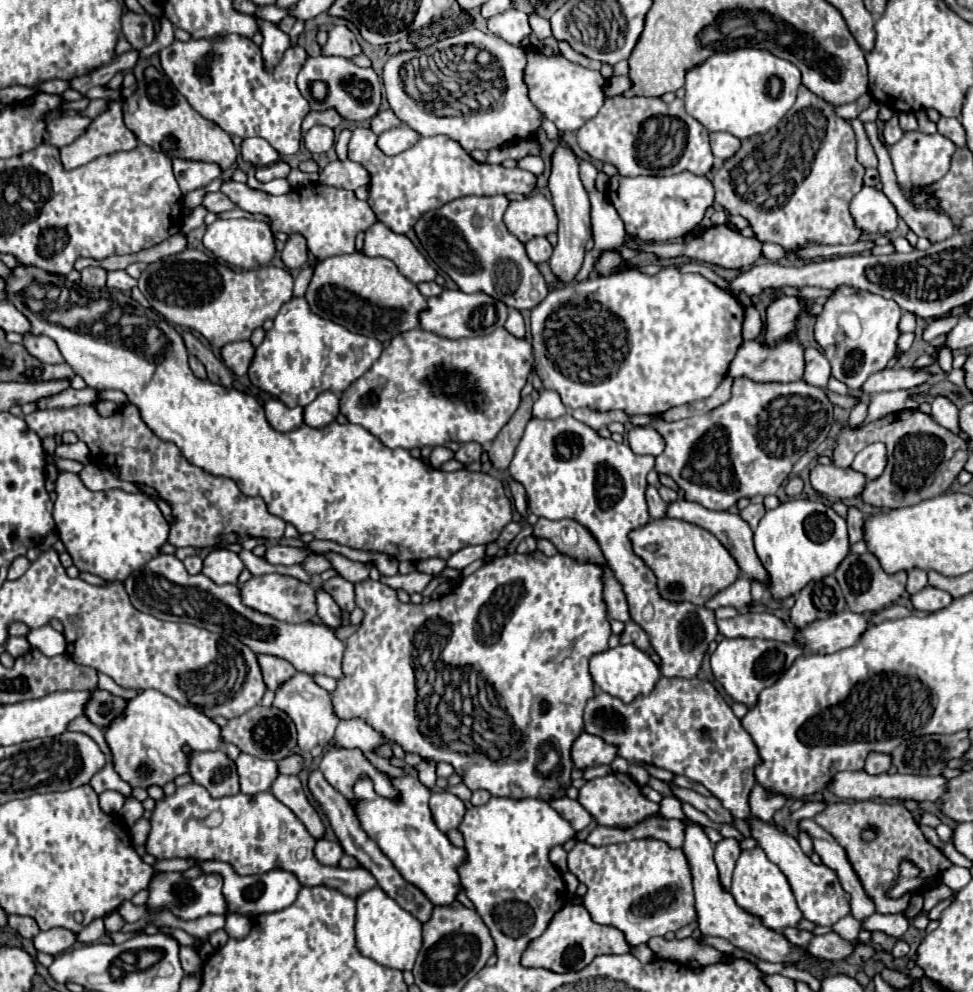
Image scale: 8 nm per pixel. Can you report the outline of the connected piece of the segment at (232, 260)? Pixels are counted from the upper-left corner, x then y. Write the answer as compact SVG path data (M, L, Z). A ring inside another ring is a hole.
M239 218L239 220L215 220L211 226L207 226L205 236L203 236L203 246L213 252L217 258L225 260L231 266L239 268L259 268L271 262L275 256L275 242L269 226L261 220L249 220L249 218Z

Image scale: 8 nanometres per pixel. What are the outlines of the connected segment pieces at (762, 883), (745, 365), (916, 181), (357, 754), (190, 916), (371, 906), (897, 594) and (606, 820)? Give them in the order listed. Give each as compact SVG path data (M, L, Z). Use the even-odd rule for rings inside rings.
M759 846L751 850L743 850L741 856L737 858L735 870L733 870L731 896L745 912L759 918L765 928L771 928L777 932L789 926L797 926L799 920L803 918L785 874L779 870L777 864L769 862L769 858L765 856L765 852Z
M751 340L751 342L743 342L737 350L737 356L733 358L731 366L729 366L729 376L731 378L751 378L755 382L795 382L801 380L803 376L803 346L799 342L791 342L791 340L781 340L775 346L769 346L761 340Z
M919 130L905 132L903 138L889 148L893 170L897 176L897 186L903 192L911 192L915 188L929 186L929 184L937 182L939 178L943 178L947 174L949 162L951 162L951 156L955 150L957 150L955 144L951 144L951 140L947 140L945 136L941 136L937 132L935 134L923 134Z
M347 748L329 750L323 754L319 770L323 772L325 780L335 790L339 790L345 798L351 798L351 794L353 794L351 788L353 788L355 780L361 776L369 776L375 782L375 792L379 796L385 796L385 798L397 796L395 788L387 780L387 774L379 772L375 766L371 766L365 760L365 756L361 754L361 750L347 750Z
M157 872L149 884L149 898L145 902L147 910L151 914L159 914L161 910L169 910L175 914L179 920L195 920L207 914L225 914L227 904L221 894L223 878L215 874L215 884L213 878L203 874L199 878L185 878L183 872Z
M379 886L357 896L357 914L355 914L355 932L357 932L357 950L375 960L381 966L395 970L411 970L421 948L421 922L403 910L393 898L389 898Z
M865 552L865 554L859 554L859 556L857 554L847 556L839 564L839 568L835 570L835 578L837 578L837 582L843 590L843 596L845 596L851 612L859 612L859 614L871 612L873 614L873 612L879 612L885 606L889 606L889 604L893 604L901 598L901 594L905 592L907 574L905 572L897 572L897 574L883 572L877 558L871 552Z
M607 774L603 778L593 778L589 780L581 790L579 790L579 804L597 820L601 826L609 828L633 828L635 824L647 820L647 818L661 818L659 814L659 804L651 802L643 796L639 784L631 780L627 774Z

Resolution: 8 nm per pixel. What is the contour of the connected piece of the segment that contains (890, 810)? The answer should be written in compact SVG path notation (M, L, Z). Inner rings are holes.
M865 800L865 802L835 802L829 804L821 814L817 814L813 818L823 830L827 830L847 852L847 858L851 860L851 866L855 868L855 872L859 872L859 880L863 880L863 888L867 888L867 896L877 896L877 910L889 910L887 906L883 906L883 898L885 896L885 884L879 884L879 880L875 880L875 868L881 870L891 870L895 872L901 858L907 858L911 862L915 862L923 876L935 876L943 870L947 870L951 866L951 862L937 850L933 848L921 828L915 824L911 812L901 804L889 804L889 802L873 802L873 800ZM865 826L875 828L879 834L875 840L871 842L863 842L861 840L861 830Z

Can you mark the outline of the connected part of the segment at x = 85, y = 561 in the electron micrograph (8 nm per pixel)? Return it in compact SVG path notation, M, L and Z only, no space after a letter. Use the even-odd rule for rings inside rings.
M61 472L55 482L55 512L53 520L65 550L81 572L101 576L103 580L127 580L135 568L143 568L147 560L159 556L161 546L169 536L169 522L161 514L155 500L147 494L103 490L91 492L77 480L77 474Z

